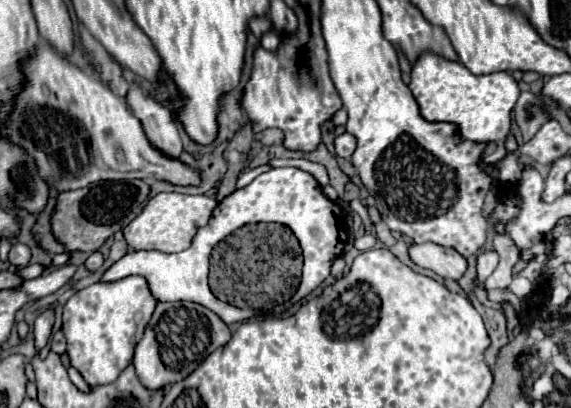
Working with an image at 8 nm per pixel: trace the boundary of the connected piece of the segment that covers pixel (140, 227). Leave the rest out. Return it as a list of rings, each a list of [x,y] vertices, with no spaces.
[[[160,192],[150,198],[142,214],[124,228],[124,238],[132,250],[160,250],[160,252],[182,252],[190,248],[198,228],[206,226],[218,200],[210,196],[186,196],[178,192]]]

